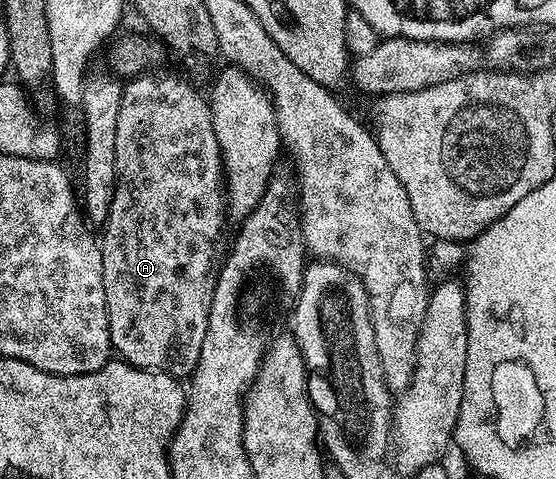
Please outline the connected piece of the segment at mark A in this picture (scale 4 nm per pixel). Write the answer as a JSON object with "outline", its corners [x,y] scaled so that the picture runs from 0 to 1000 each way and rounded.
{"outline":[[[259,148],[255,154],[230,165],[221,175],[221,203],[218,205],[218,238],[210,238],[210,280],[207,282],[207,319],[210,322],[210,355],[207,357],[207,403],[203,405],[203,430],[196,430],[196,455],[182,472],[185,501],[182,493],[182,516],[185,520],[185,587],[189,589],[189,639],[192,641],[192,662],[196,664],[196,697],[200,699],[200,722],[205,741],[212,749],[223,752],[227,760],[236,760],[241,768],[257,768],[263,777],[295,777],[317,789],[342,787],[354,764],[354,747],[362,747],[362,714],[369,714],[369,681],[376,672],[376,639],[379,637],[379,616],[387,603],[387,576],[383,562],[388,557],[387,524],[394,518],[394,491],[401,484],[401,459],[408,441],[405,415],[405,378],[401,374],[401,324],[390,305],[390,280],[383,280],[383,255],[379,253],[379,221],[371,198],[365,200],[336,167],[327,167],[322,159],[306,159],[304,152]]]}

